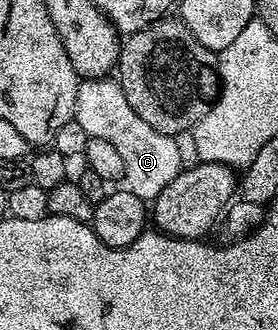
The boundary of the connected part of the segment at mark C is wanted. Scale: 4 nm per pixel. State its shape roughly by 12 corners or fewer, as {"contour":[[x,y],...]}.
{"contour":[[84,79],[73,119],[154,201],[185,167],[175,137],[137,118],[118,79]]}

